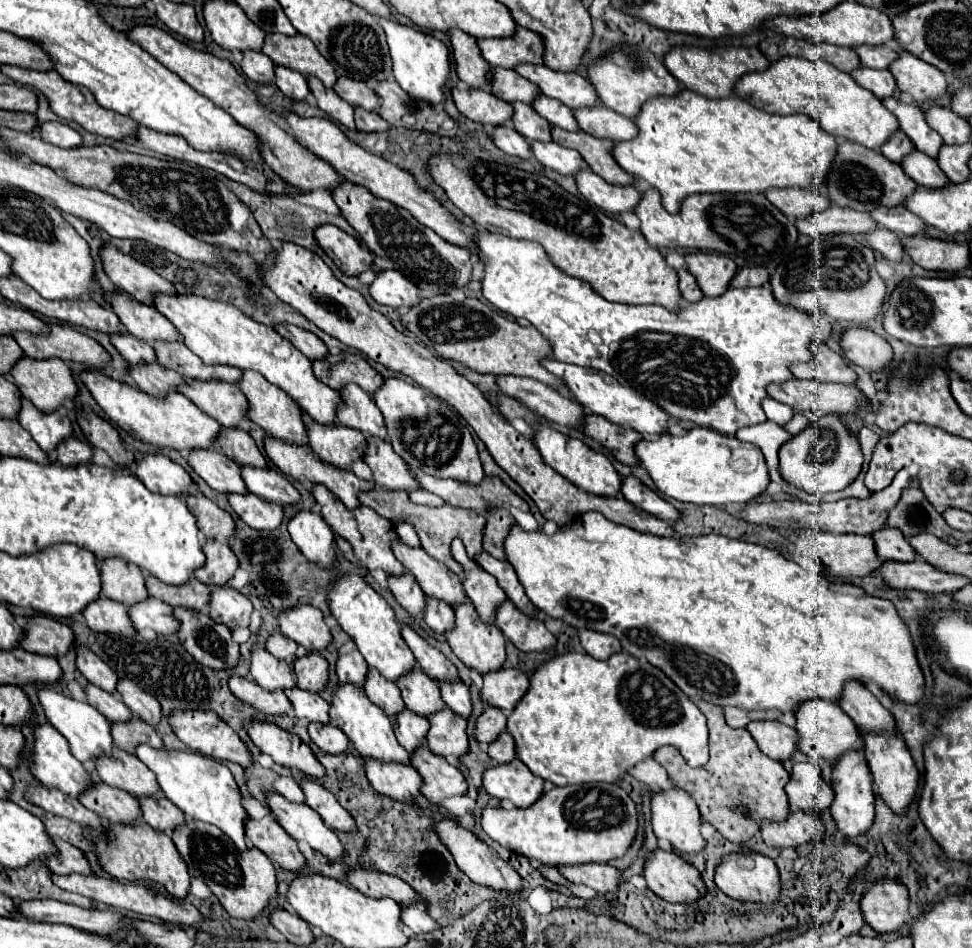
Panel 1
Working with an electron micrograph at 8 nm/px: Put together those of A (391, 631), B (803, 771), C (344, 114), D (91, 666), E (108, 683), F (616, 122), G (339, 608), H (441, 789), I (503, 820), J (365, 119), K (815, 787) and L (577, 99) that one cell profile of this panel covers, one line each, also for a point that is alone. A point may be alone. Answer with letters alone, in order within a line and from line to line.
A G
B K
C
D E
F
H
I
J
L

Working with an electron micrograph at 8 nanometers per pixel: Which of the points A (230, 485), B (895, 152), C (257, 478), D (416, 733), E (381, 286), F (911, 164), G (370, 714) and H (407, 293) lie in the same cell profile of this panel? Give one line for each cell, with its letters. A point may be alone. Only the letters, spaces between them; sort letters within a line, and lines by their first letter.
A
B
C
D
E H
F
G

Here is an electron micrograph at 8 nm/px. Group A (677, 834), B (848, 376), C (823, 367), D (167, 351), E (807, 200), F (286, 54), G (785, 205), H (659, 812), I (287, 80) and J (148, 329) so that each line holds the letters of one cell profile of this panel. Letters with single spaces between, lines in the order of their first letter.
A H
B C
D
E G
F
I
J

